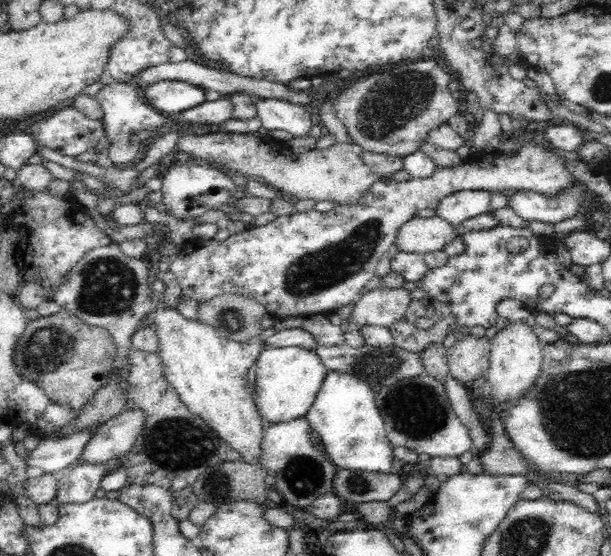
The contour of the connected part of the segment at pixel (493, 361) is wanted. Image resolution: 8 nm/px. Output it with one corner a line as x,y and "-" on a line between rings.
510,321
511,324
500,330
492,339
490,350
489,396
493,401
509,400
510,397
521,397
538,378
542,370
541,342
533,327
525,321

